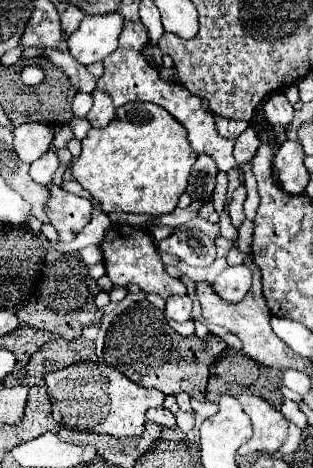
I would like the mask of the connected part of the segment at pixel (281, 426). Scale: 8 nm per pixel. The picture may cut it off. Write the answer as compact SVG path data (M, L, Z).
M239 396L245 414L253 422L253 438L247 442L249 452L275 452L287 438L287 420L283 414L259 396Z

